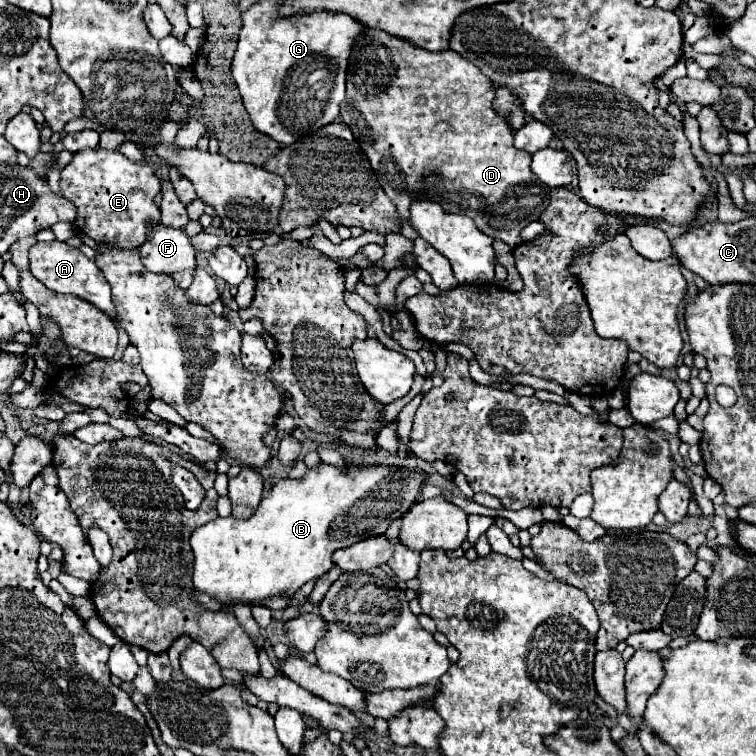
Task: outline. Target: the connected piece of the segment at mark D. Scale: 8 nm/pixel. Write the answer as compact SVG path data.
M365 28L353 42L349 66L347 66L347 98L341 104L341 120L351 128L355 140L365 152L381 188L395 202L397 212L403 220L409 218L409 206L419 196L423 178L431 174L441 176L439 192L437 186L425 196L433 198L449 214L465 214L475 226L501 240L509 246L521 244L519 232L539 220L549 204L549 188L541 184L529 164L531 154L513 148L513 132L497 112L493 112L491 102L495 88L489 86L481 70L465 60L463 56L443 50L429 52L413 48L405 40L397 40L381 30Z

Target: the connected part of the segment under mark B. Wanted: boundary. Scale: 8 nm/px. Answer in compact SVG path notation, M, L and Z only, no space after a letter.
M319 462L317 468L309 468L307 474L299 480L283 478L261 500L257 512L249 520L237 520L233 516L215 518L213 522L199 526L191 534L191 548L195 554L195 590L207 592L209 596L221 600L227 610L233 608L237 602L259 604L263 598L275 594L295 594L297 588L301 588L305 582L319 578L333 566L331 554L335 550L347 548L371 536L385 534L389 524L407 514L409 508L417 502L425 480L427 472L421 468L405 470L385 464L347 464L347 472L343 472L341 468L325 462Z

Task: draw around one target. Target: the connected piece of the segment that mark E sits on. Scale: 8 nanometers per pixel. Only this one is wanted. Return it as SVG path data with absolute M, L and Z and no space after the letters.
M83 148L61 172L61 194L77 208L77 228L95 242L113 242L121 248L139 248L149 234L147 218L159 220L159 208L153 198L159 194L159 178L153 168L141 160L131 162L117 150Z

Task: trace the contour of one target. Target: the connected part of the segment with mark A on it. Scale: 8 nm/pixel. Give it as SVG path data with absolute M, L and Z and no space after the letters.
M59 240L37 242L29 248L29 270L49 290L79 296L113 318L111 287L107 284L103 272L97 268L97 264L91 258L87 258L85 254L81 254L79 248L67 246L65 242L59 242Z

